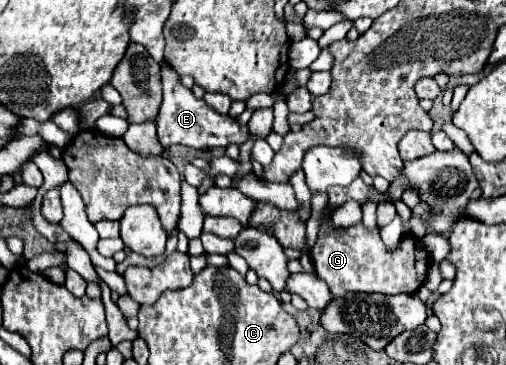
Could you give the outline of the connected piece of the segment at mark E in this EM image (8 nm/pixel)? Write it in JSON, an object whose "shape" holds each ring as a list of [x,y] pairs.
{"shape":[[[161,63],[163,75],[163,103],[157,115],[159,143],[169,145],[189,145],[189,147],[227,147],[229,143],[243,143],[249,137],[247,125],[239,125],[229,115],[215,113],[203,99],[195,99],[191,89],[185,89],[179,83],[179,75],[167,65]]]}

